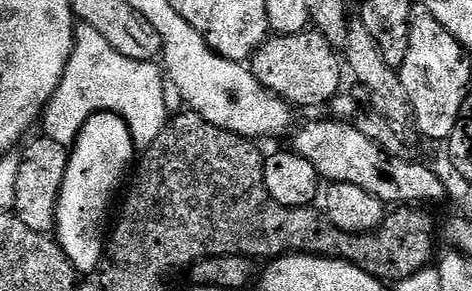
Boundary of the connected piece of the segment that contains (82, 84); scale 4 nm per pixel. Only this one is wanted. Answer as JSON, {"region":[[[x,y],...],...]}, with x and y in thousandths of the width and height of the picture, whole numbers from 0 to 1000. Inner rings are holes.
{"region":[[[180,79],[157,93],[155,165],[144,234],[119,306],[119,330],[97,364],[87,440],[93,464],[142,509],[163,485],[165,460],[184,412],[206,392],[244,392],[263,409],[280,454],[288,512],[309,515],[337,474],[362,402],[354,330],[341,296],[326,296],[331,216],[286,210],[246,179],[201,96]],[[294,302],[307,309],[294,337]]]}

